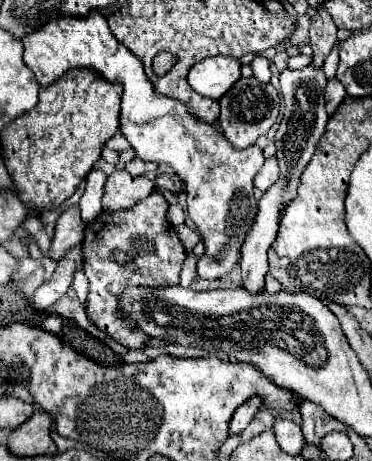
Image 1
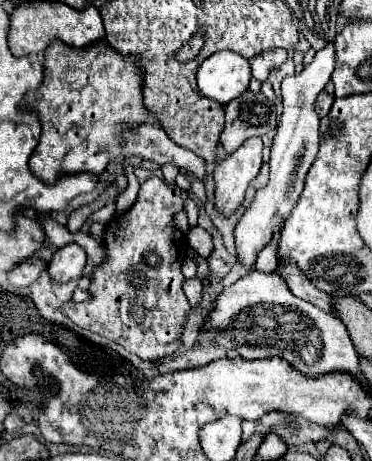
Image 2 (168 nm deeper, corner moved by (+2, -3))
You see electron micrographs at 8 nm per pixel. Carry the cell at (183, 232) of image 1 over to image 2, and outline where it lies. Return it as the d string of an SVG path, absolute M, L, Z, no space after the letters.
M194 226L186 232L186 242L198 256L208 258L208 254L212 252L212 236L200 226Z

